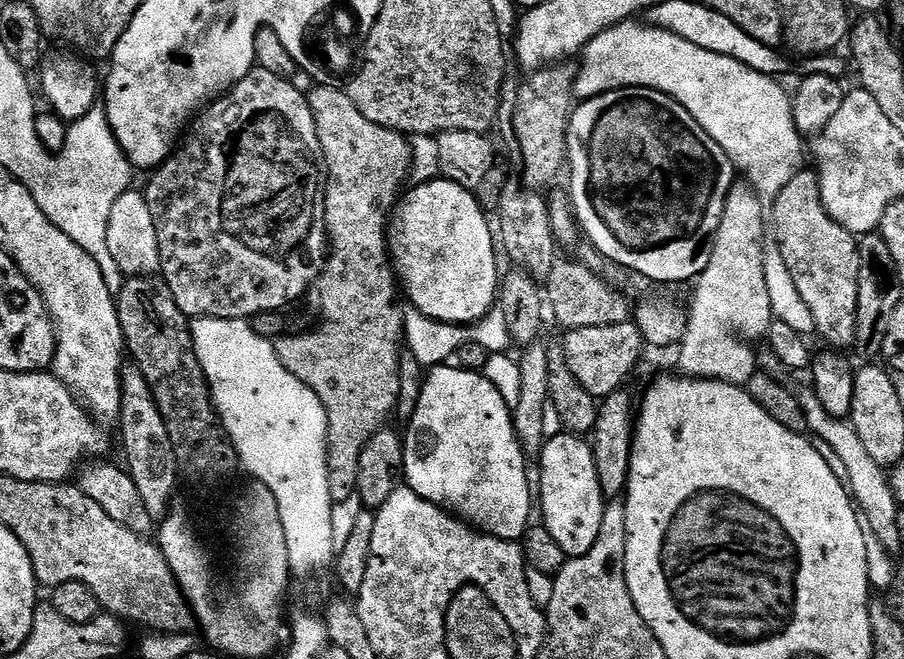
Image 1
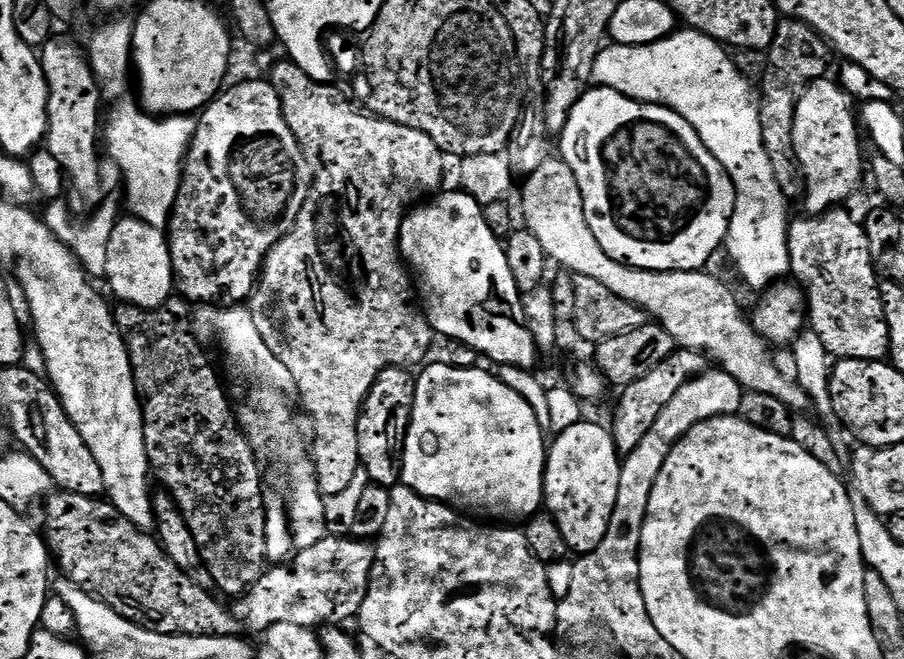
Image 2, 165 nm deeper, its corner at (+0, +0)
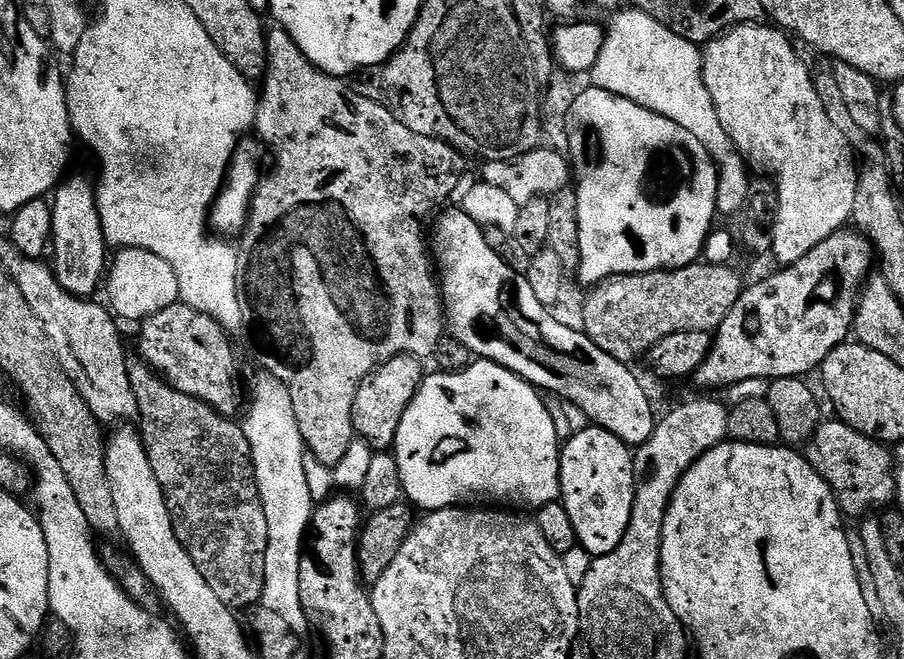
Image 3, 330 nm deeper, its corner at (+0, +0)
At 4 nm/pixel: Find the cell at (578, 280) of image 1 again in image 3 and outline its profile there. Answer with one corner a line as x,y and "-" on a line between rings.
697,262
685,268
670,268
658,272
635,272
611,276
595,285
592,292
584,300
584,324
582,331
598,346
598,350
606,350
610,358
629,366
635,360
643,361
653,346
662,342
662,338
670,338
670,334
678,334
682,330
717,331
725,320
735,302
744,289
739,274
729,265

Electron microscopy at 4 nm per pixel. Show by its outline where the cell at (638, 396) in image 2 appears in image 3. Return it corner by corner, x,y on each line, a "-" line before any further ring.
841,230
818,242
818,246
814,246
814,250
806,254
806,258
798,258
798,262
783,265
776,270
780,272
758,281
757,284
749,283
715,333
710,354
706,362
698,366
694,382
700,388
727,390
738,382
747,380
771,382
782,378
804,378
808,376
807,372
815,373
830,354
830,350
845,343
853,335
856,306
873,268
872,241
861,232

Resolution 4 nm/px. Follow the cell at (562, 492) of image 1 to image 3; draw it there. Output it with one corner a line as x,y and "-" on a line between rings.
590,426
585,432
573,434
563,445
560,454
560,495
559,499
566,506
566,514
570,514
570,522
574,526
576,543
585,548
593,558
610,554
622,542
626,534
626,526
630,526
630,510
634,510
634,452
618,437
604,428

